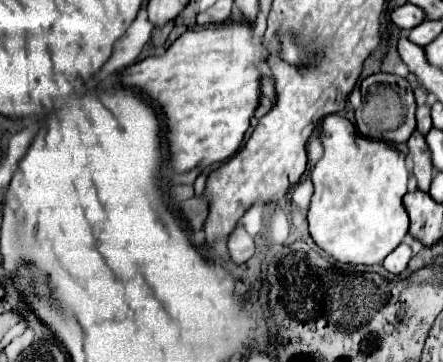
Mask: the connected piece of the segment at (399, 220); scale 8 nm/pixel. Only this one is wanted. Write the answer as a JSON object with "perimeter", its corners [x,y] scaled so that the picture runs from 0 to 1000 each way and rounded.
{"perimeter":[[[743,315],[729,331],[720,387],[729,431],[702,470],[711,536],[693,597],[702,657],[765,724],[833,735],[860,729],[874,707],[865,724],[869,746],[905,757],[928,718],[928,685],[905,674],[923,635],[923,597],[910,575],[923,492],[914,425],[874,392],[810,376],[783,326],[761,315]]]}

